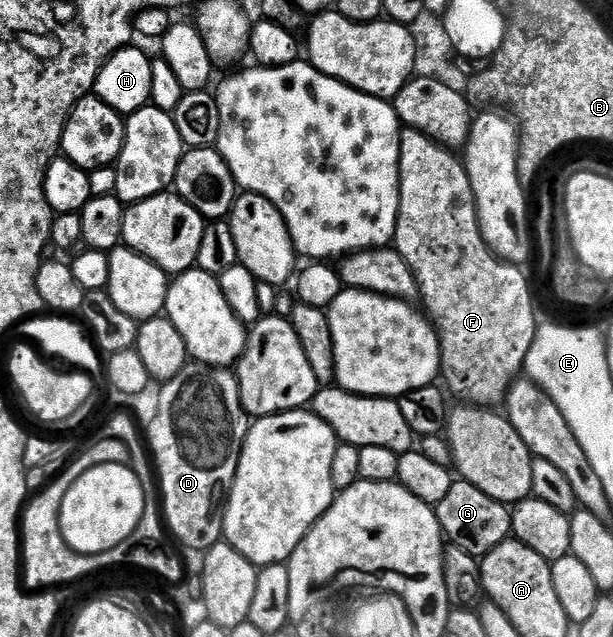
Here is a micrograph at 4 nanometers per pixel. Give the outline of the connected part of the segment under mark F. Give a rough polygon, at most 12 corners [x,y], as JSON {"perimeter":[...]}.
{"perimeter":[[399,132],[394,250],[442,382],[506,388],[535,340],[524,268],[483,240],[450,146]]}

